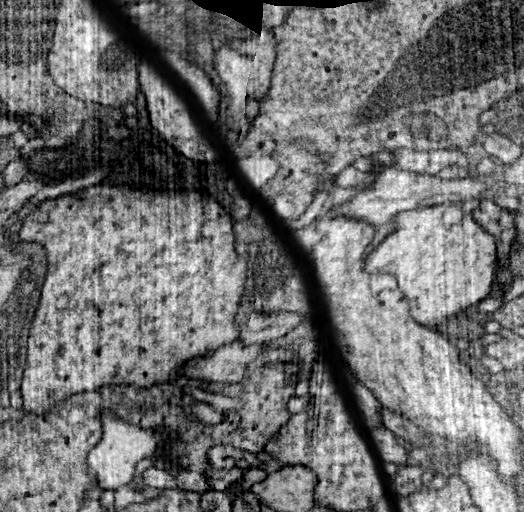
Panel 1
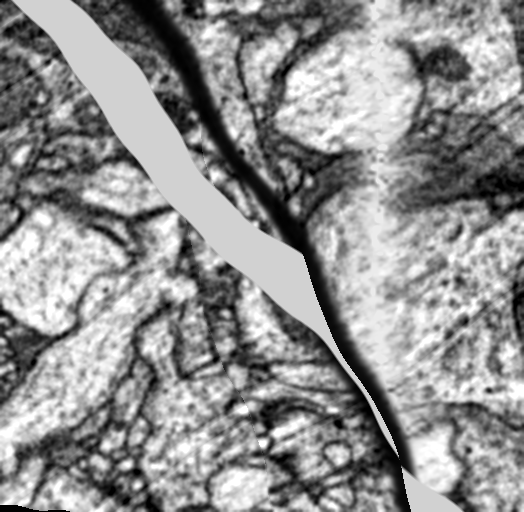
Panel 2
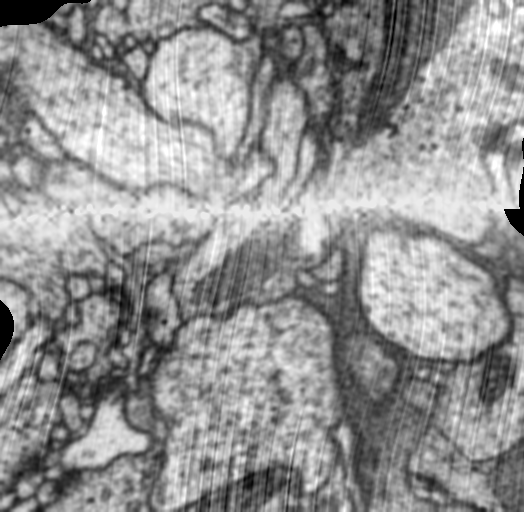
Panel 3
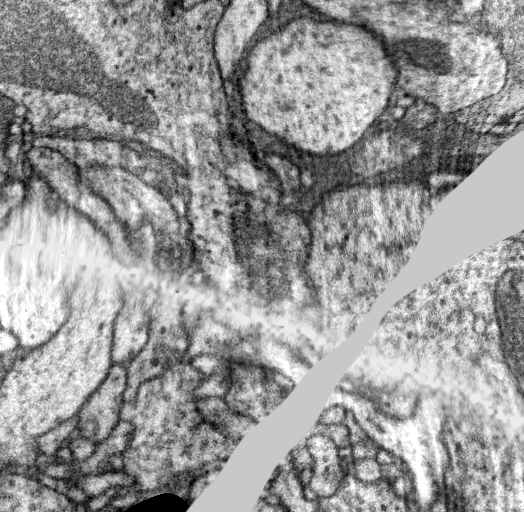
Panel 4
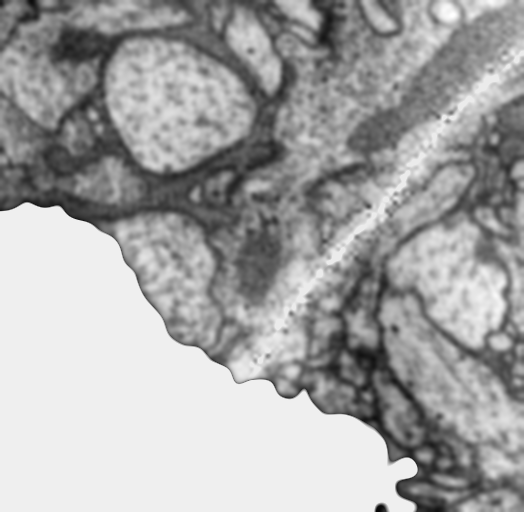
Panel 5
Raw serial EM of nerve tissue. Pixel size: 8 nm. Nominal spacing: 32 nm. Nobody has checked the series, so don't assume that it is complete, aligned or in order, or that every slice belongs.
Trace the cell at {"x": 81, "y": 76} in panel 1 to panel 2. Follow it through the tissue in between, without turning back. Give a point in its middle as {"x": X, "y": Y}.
{"x": 472, "y": 63}

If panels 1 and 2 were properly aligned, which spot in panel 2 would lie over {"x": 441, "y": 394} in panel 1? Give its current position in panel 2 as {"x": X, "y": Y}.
{"x": 57, "y": 393}

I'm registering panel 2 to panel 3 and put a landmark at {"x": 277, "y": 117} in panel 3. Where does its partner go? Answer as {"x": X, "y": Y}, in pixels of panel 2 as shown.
{"x": 119, "y": 199}

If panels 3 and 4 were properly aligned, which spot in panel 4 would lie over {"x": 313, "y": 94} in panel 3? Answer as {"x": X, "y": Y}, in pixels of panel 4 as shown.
{"x": 99, "y": 153}

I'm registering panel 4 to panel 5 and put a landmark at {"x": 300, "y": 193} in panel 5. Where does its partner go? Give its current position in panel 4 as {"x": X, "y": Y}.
{"x": 205, "y": 180}

